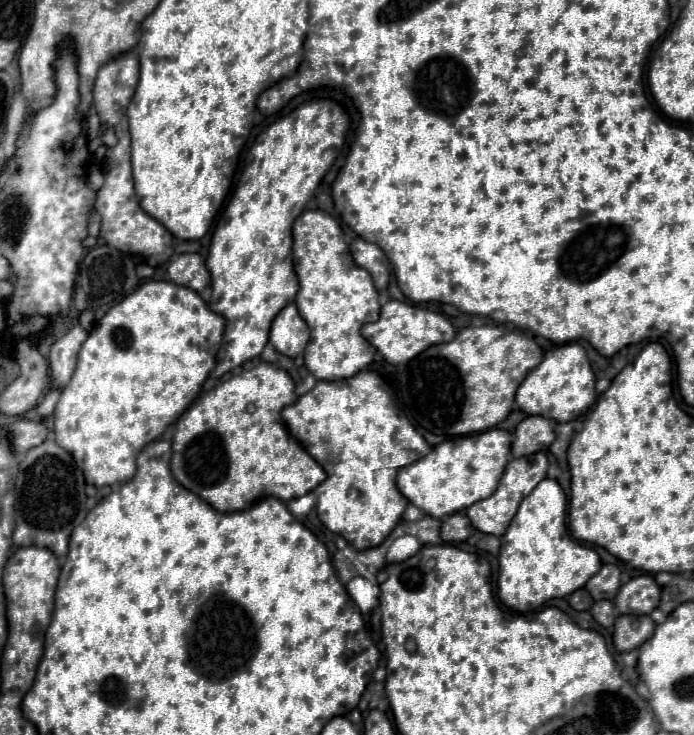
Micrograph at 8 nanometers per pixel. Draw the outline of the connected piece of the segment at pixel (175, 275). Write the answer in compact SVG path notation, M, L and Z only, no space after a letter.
M198 253L178 255L168 265L168 277L176 285L186 285L198 293L210 283L210 273L206 269L204 259Z

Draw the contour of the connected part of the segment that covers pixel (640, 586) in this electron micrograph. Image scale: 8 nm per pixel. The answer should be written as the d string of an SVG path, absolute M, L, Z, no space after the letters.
M640 575L624 583L614 599L620 613L626 615L650 615L660 603L660 585L652 575Z

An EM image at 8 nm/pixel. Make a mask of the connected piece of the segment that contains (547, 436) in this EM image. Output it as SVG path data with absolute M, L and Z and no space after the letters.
M526 417L518 423L514 441L512 441L512 457L524 457L536 451L546 451L554 441L552 425L546 417Z

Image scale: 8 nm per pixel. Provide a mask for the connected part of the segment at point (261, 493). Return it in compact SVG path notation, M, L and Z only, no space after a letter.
M262 361L254 369L232 375L214 389L202 393L200 399L176 421L170 459L172 475L180 485L224 513L248 509L262 497L278 497L282 501L290 501L294 497L310 493L326 479L326 471L314 461L310 453L300 447L300 443L288 433L286 425L282 423L282 409L286 405L292 405L296 399L298 397L294 393L292 377L284 369L266 361Z

